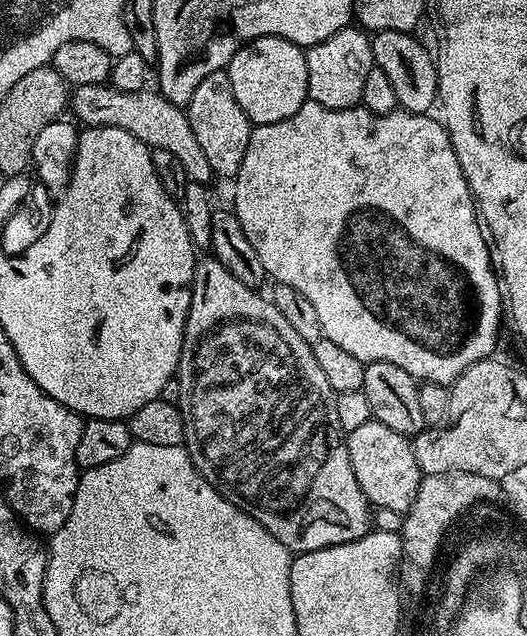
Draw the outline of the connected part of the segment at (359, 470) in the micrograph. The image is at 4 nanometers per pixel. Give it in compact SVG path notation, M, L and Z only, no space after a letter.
M372 417L360 425L360 429L352 429L346 435L346 448L352 461L352 473L356 473L356 481L367 503L375 508L383 507L386 511L407 512L416 501L423 478L420 465L416 463L413 442Z

